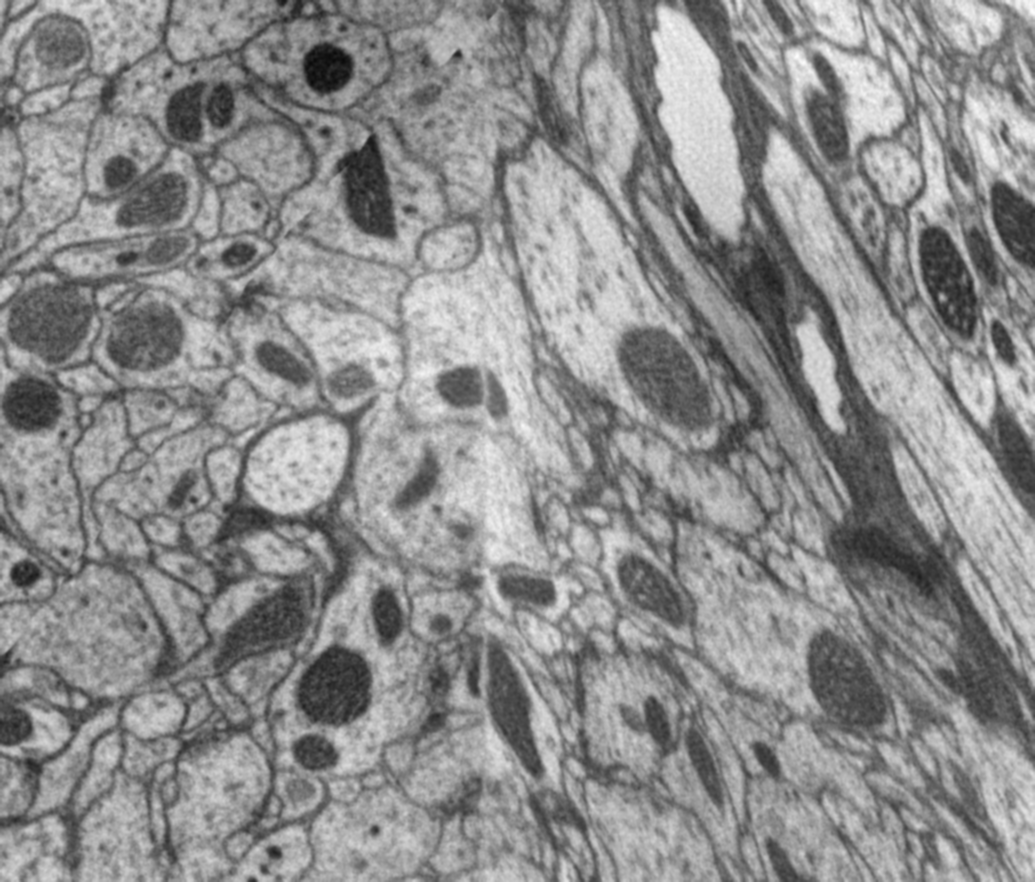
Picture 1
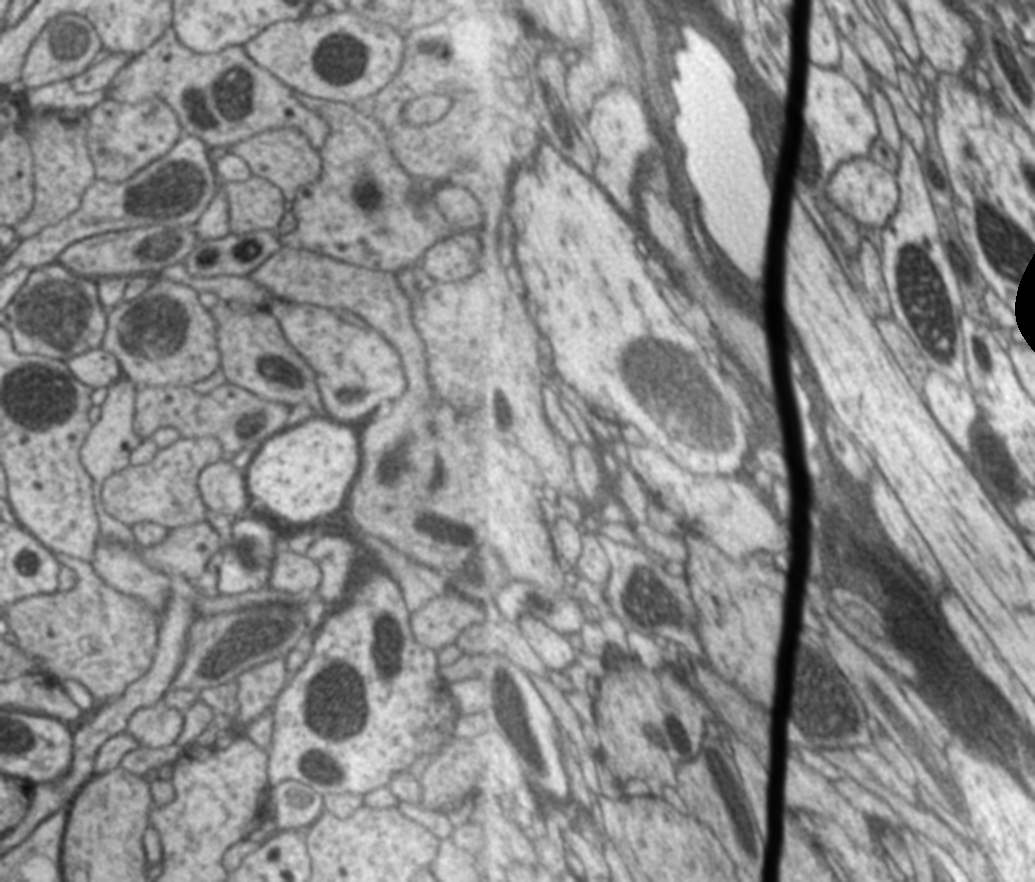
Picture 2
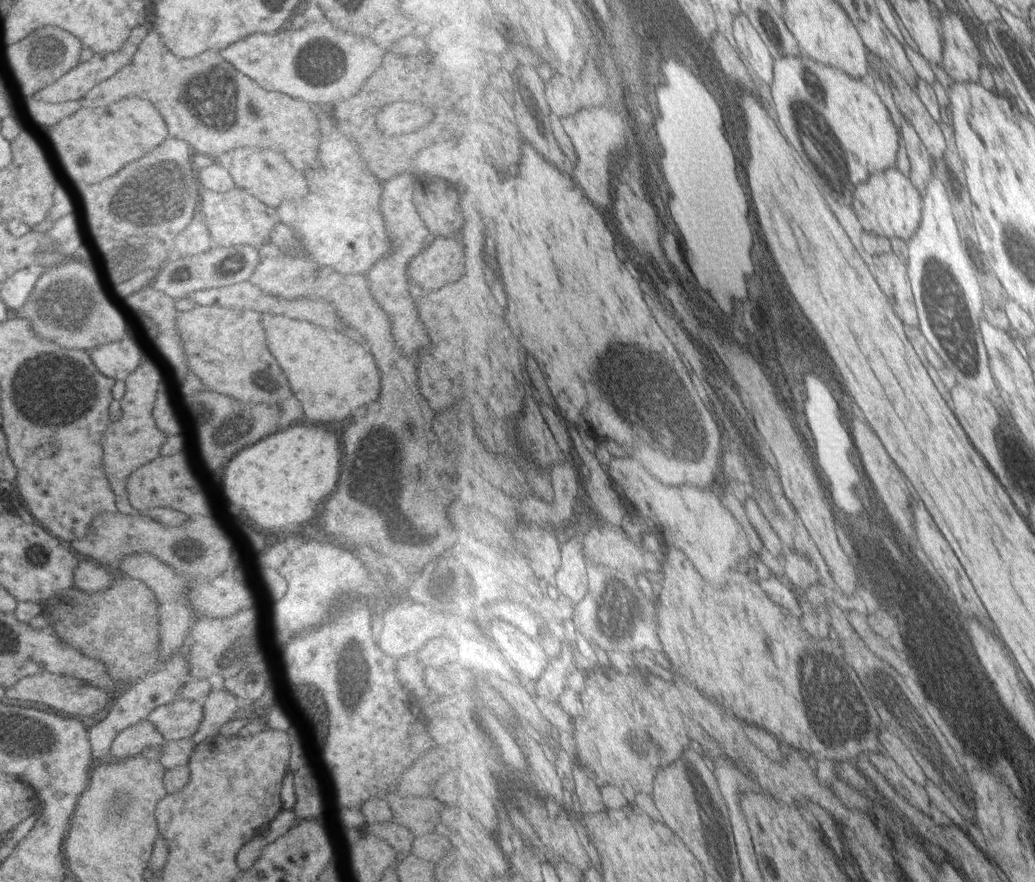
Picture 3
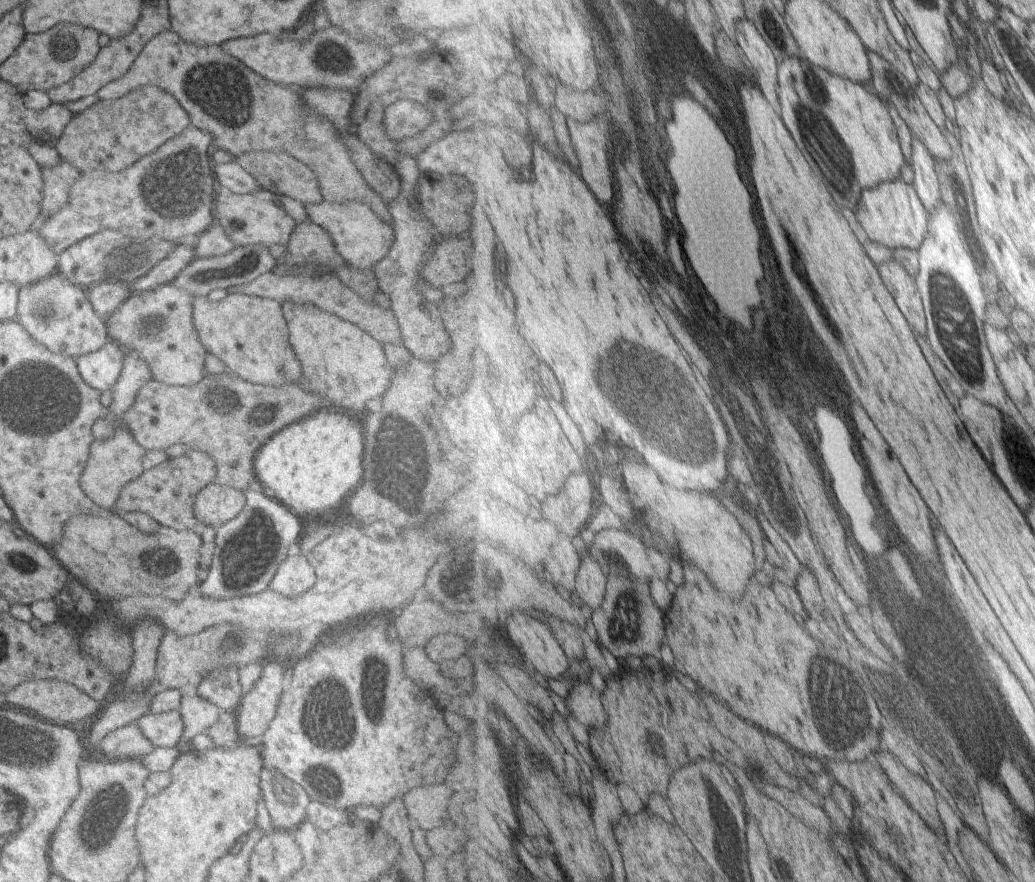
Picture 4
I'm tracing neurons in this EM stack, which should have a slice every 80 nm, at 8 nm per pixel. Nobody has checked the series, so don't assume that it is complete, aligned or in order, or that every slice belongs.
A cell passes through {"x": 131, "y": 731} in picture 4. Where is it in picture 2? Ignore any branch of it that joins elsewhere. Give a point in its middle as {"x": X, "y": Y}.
{"x": 108, "y": 756}

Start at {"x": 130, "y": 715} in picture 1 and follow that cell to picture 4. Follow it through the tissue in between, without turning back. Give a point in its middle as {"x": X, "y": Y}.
{"x": 163, "y": 730}

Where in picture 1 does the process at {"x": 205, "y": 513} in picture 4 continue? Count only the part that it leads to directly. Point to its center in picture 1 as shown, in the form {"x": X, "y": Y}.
{"x": 223, "y": 466}

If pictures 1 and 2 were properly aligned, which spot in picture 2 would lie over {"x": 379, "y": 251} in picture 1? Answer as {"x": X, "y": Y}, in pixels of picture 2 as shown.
{"x": 380, "y": 260}

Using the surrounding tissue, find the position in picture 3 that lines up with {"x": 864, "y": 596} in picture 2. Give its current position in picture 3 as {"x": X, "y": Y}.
{"x": 887, "y": 598}

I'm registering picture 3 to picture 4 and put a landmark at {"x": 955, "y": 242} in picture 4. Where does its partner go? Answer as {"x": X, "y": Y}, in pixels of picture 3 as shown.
{"x": 953, "y": 243}

